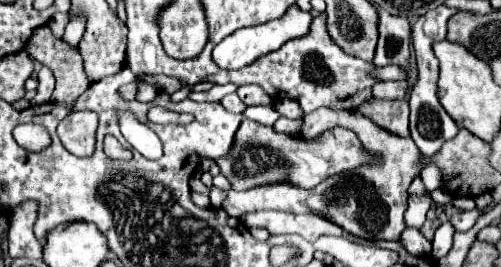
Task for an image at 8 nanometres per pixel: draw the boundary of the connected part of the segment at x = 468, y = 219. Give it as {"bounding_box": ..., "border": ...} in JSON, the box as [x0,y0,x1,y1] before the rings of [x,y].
{"bounding_box":[450,210,480,232],"border":[[[468,210],[468,212],[456,212],[452,218],[450,218],[450,224],[454,226],[456,232],[464,232],[464,230],[470,230],[474,226],[474,222],[478,220],[480,216],[480,210]]]}

